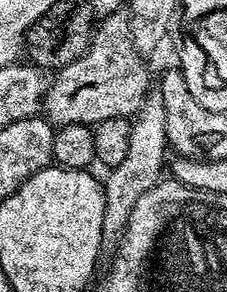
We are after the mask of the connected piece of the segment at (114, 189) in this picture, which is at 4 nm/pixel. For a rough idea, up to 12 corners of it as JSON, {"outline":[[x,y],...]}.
{"outline":[[152,92],[103,179],[102,243],[119,243],[138,196],[165,169],[166,108]]}

